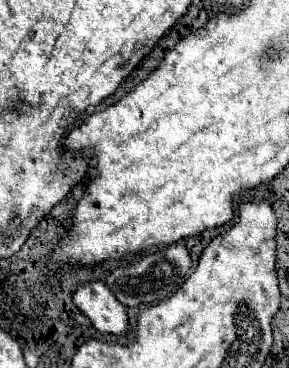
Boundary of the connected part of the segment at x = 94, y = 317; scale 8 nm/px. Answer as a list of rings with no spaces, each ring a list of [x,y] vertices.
[[[84,282],[72,294],[74,304],[90,318],[98,332],[124,334],[128,316],[104,282]]]

